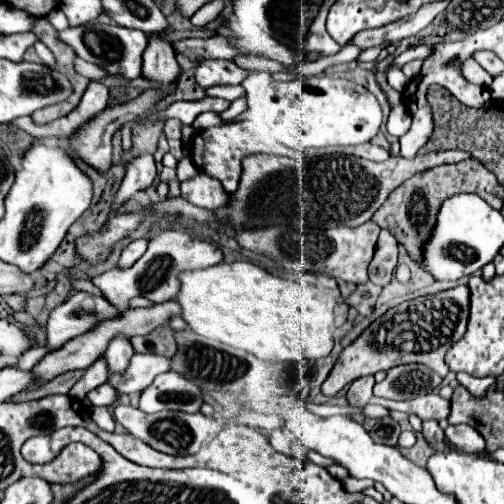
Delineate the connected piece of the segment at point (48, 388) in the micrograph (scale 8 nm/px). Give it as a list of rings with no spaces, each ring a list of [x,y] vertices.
[[[75,370],[75,372],[67,372],[67,374],[61,374],[55,378],[55,384],[43,384],[43,388],[35,388],[31,392],[23,392],[19,394],[15,400],[11,402],[27,402],[27,400],[35,400],[35,398],[43,398],[43,396],[49,396],[49,394],[67,394],[71,390],[71,386],[83,376],[83,370]]]

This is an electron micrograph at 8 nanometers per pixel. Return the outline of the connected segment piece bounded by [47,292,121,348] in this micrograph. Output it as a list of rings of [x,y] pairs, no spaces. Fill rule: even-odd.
[[[77,292],[49,314],[47,346],[61,348],[71,338],[81,336],[97,328],[101,322],[115,320],[119,316],[121,312],[113,308],[105,298]]]

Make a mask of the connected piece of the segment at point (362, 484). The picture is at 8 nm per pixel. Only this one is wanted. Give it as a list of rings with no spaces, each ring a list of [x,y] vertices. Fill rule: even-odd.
[[[351,476],[343,478],[341,482],[343,482],[343,486],[345,486],[347,492],[361,492],[361,490],[373,486],[373,480],[357,480],[357,478],[351,478]]]

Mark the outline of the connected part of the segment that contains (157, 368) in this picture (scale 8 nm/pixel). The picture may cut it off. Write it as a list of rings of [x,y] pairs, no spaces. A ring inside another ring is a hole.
[[[135,354],[131,358],[131,366],[127,368],[127,372],[123,372],[121,376],[111,376],[109,382],[113,382],[115,388],[141,392],[145,386],[149,386],[153,382],[155,376],[169,372],[169,368],[171,368],[171,358],[167,358],[167,356]],[[125,380],[131,380],[131,384],[127,384]]]

